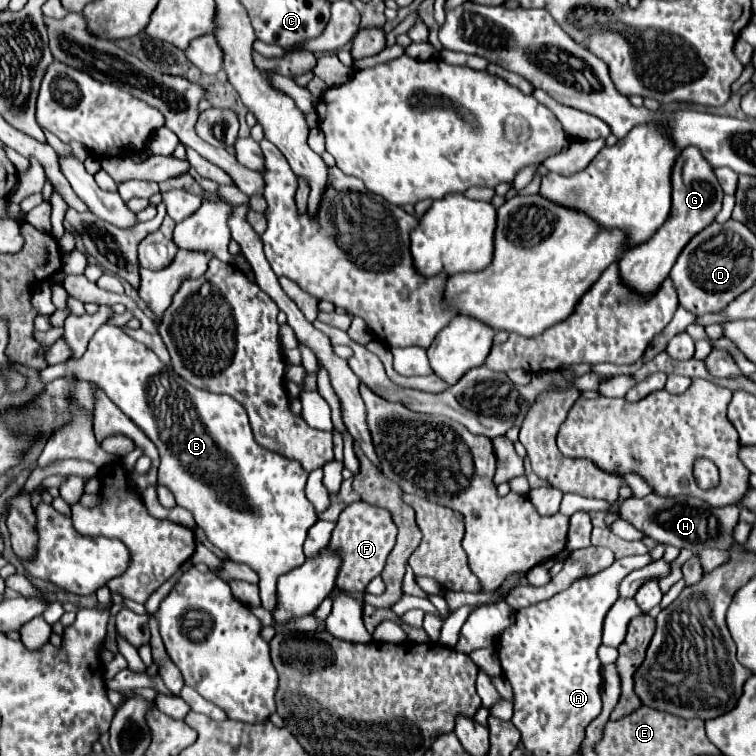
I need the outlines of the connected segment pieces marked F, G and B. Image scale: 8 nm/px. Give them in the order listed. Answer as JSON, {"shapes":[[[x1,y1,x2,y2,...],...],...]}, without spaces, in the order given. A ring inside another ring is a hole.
{"shapes":[[[355,501,343,509,339,521,333,529,327,549,341,557,341,567,337,573,337,587,347,593,365,593,369,581,381,575,387,555,391,553,397,537,397,525,393,523,391,513,387,509,369,505,365,501]],[[687,147,681,151,673,165,671,173,671,185,673,185,673,205,669,219,653,233,651,239,645,243,639,243,631,247,621,259,619,259,619,277,623,285,629,287,629,291,645,297,653,297,657,289,661,289,663,281,669,277,671,267,675,265,679,253,691,241,701,229,711,225,721,211,723,201,723,189,719,187,713,167,701,157,701,151,697,147]],[[101,325,97,333,91,337,85,355,79,361,67,361,59,365,45,367,41,371,43,381,53,381,65,375,65,369,73,369,77,377,83,381,95,383,105,389,109,399,127,415,131,421,139,425,139,429,155,443,159,449,161,465,159,465,159,485,165,485,177,499,177,505,189,509,195,517,195,523,205,531,205,537,229,559,247,563,259,573,259,589,261,601,265,609,273,609,275,583,281,573,299,567,305,561,303,541,307,537,307,529,317,523,317,513,313,503,305,497,305,483,309,473,301,467,299,461,291,461,281,454,261,447,253,439,253,431,249,425,249,417,243,405,229,395,217,395,203,389,193,387,179,375,173,375,169,367,165,367,157,355,145,345,131,339,121,327],[213,467,229,467,227,471,213,471],[255,493,263,493,267,497,255,497]]]}

